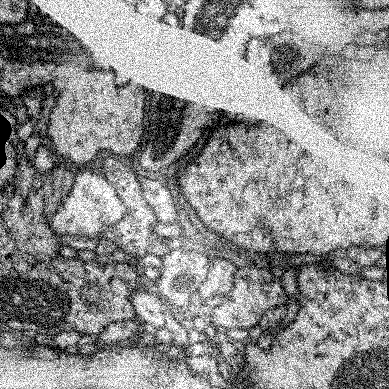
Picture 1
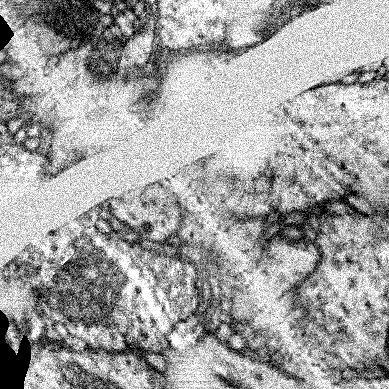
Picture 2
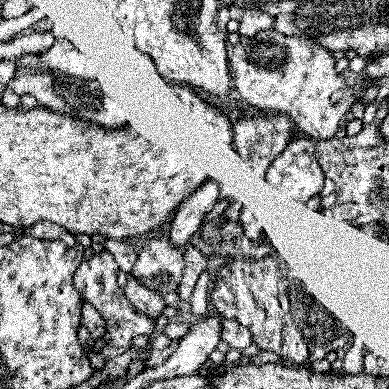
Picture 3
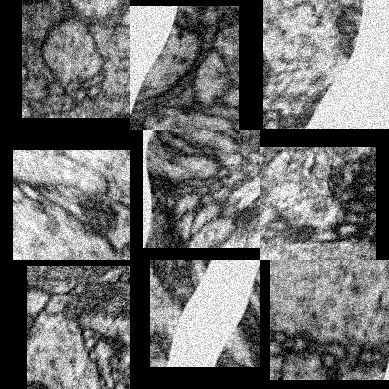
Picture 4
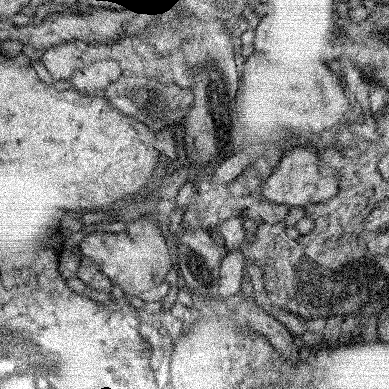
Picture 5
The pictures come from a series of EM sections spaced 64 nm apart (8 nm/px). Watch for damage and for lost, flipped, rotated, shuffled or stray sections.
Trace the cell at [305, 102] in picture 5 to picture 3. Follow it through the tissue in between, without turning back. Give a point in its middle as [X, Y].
[275, 73]

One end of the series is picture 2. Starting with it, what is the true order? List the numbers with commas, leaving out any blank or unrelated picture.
2, 3, 4, 1, 5

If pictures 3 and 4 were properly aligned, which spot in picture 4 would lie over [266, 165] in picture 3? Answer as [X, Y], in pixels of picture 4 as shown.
[44, 45]

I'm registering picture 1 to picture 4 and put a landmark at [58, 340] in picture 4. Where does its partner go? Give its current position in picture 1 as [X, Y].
[89, 99]

